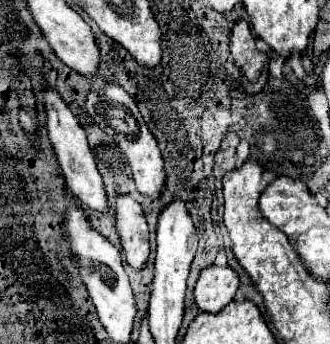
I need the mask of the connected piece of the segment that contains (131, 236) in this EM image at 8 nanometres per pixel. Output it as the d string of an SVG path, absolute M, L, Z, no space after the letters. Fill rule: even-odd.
M118 196L116 200L116 232L122 240L126 262L134 270L142 270L148 262L148 224L138 202L130 196Z

